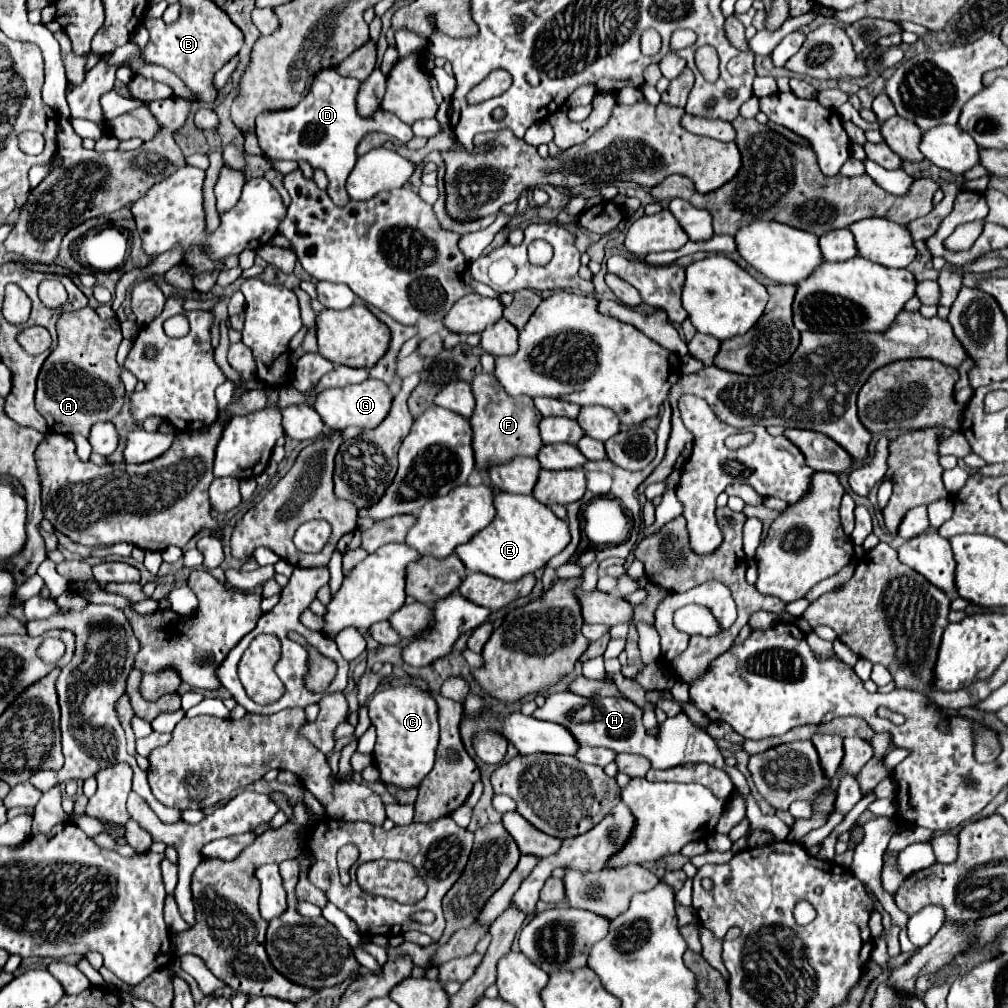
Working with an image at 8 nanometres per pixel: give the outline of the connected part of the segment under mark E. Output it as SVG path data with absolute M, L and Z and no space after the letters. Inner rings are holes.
M498 492L494 496L496 516L472 540L456 546L456 556L464 562L468 572L482 572L500 580L518 580L524 574L534 574L546 562L564 550L570 540L568 524L554 516L554 512L540 504L534 496Z

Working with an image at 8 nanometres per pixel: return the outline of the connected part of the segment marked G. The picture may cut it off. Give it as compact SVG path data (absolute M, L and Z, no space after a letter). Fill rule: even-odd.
M368 378L360 384L352 384L346 388L326 388L316 396L314 410L320 414L324 426L332 430L344 430L348 426L362 426L362 428L376 428L388 414L392 404L392 394L388 384L376 378Z

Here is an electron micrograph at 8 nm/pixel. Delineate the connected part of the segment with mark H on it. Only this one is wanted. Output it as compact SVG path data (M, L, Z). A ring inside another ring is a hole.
M556 692L550 694L544 702L544 706L534 710L534 718L538 720L548 720L562 724L578 742L578 746L600 746L600 748L610 748L616 754L628 752L628 754L638 754L650 760L652 768L674 768L682 764L698 764L698 762L708 762L716 768L724 768L724 758L716 746L716 742L696 724L690 722L690 718L680 712L674 718L666 718L660 724L660 730L656 736L648 734L646 728L642 726L642 710L622 698L582 698L572 692ZM584 706L592 706L594 718L590 722L578 720L576 712Z

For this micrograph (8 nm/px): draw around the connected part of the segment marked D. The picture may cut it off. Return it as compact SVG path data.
M326 68L314 76L310 92L298 106L286 110L266 110L256 118L256 134L264 154L276 160L308 160L312 168L322 168L328 176L328 194L332 202L336 202L336 206L344 206L350 200L346 192L346 178L356 164L356 146L364 134L384 132L404 144L414 136L408 124L384 110L376 112L376 116L372 118L358 116L358 86L358 80L340 76L334 68Z

